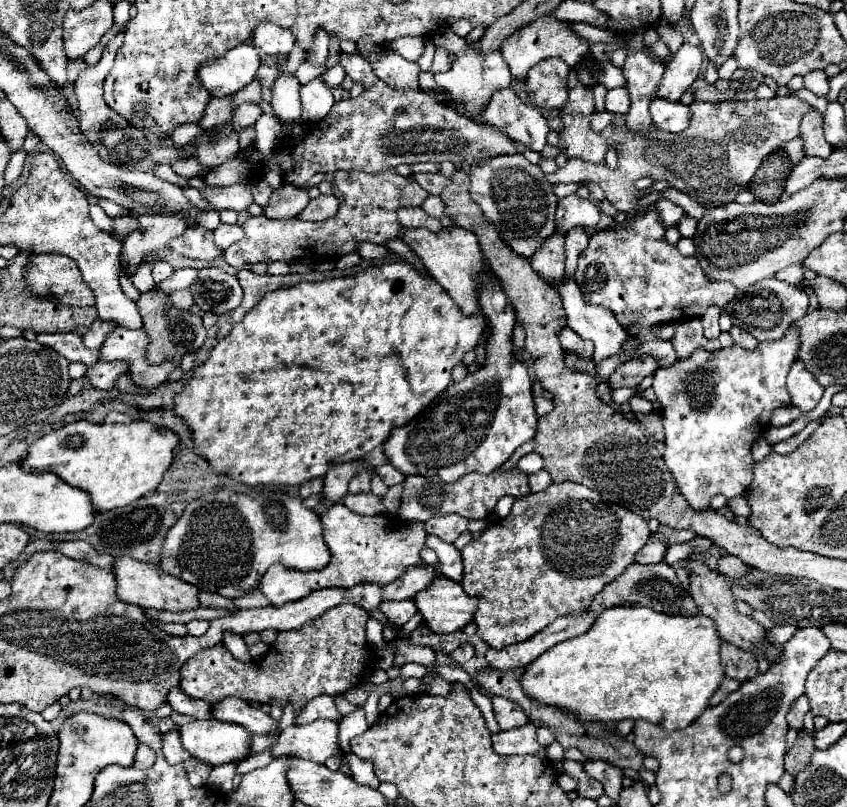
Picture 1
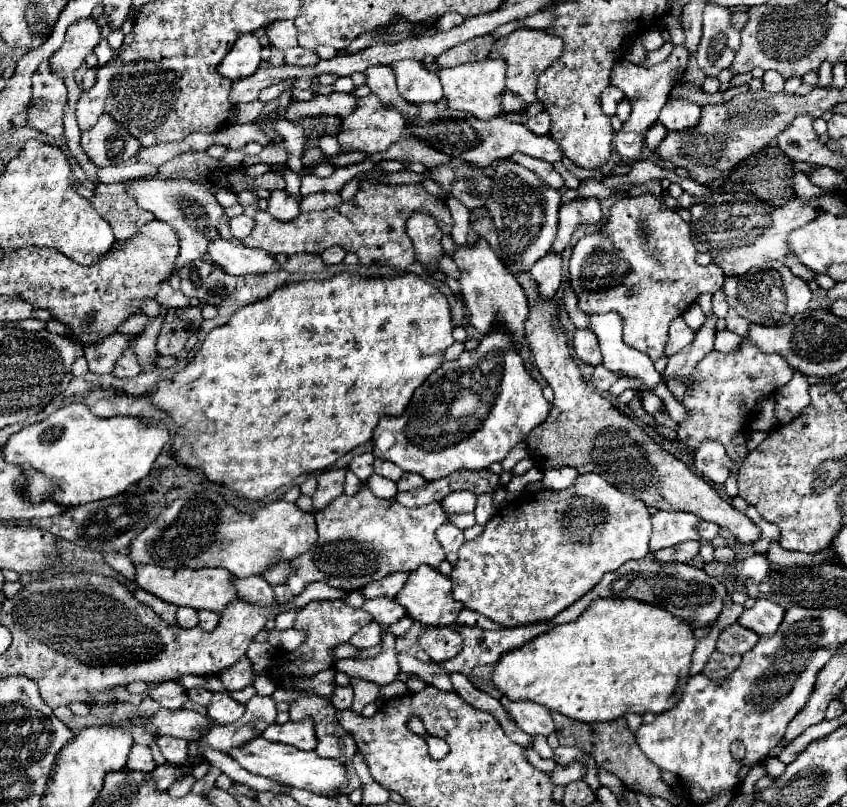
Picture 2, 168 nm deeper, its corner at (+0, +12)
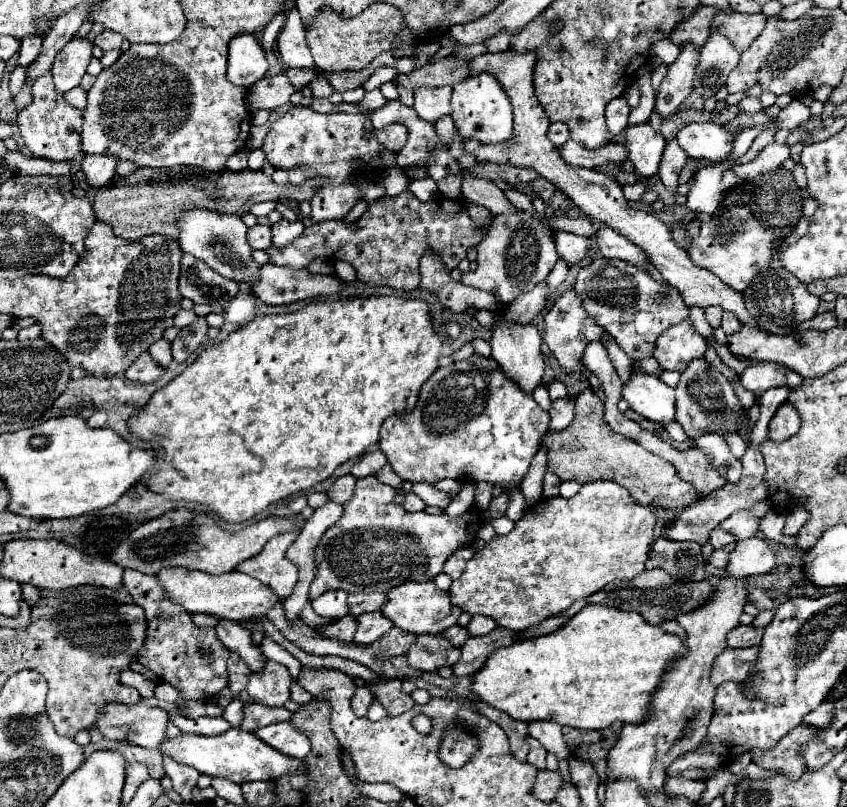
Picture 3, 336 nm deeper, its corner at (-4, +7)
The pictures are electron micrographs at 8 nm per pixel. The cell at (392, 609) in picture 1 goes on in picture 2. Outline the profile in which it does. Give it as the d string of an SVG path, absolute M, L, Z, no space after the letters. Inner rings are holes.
M380 596L380 598L366 600L364 608L366 608L366 612L370 612L370 616L378 624L386 624L386 626L406 616L406 608L402 608L396 602L396 598L388 598L388 596Z

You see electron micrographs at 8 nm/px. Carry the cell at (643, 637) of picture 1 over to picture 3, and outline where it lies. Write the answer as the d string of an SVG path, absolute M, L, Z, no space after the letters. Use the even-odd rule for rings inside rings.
M586 605L550 635L516 641L514 645L496 649L486 659L486 665L472 677L470 689L482 703L524 723L556 721L576 729L606 729L614 721L642 721L650 709L648 701L658 687L664 669L668 669L676 657L682 657L682 653L686 653L682 639L664 633L656 625L648 625L638 613L606 609L606 605Z

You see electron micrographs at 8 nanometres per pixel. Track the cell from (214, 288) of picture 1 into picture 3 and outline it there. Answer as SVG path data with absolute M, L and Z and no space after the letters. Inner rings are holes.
M186 253L180 261L178 289L184 299L208 305L224 305L240 291L236 281L214 273L204 261L198 261L196 257L190 257Z

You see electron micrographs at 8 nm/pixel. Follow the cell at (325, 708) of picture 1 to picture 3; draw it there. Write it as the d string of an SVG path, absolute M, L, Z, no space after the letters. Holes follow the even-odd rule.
M358 687L356 693L354 693L354 697L352 697L352 709L354 709L354 713L358 717L366 717L368 707L370 707L372 701L374 701L372 691L368 687Z

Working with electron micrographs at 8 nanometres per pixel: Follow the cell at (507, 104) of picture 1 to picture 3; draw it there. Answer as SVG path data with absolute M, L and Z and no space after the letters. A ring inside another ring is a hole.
M552 123L550 125L550 141L554 141L554 145L564 145L570 137L568 125L566 123Z

